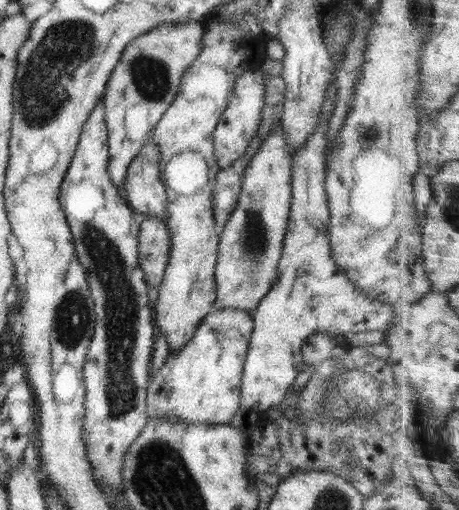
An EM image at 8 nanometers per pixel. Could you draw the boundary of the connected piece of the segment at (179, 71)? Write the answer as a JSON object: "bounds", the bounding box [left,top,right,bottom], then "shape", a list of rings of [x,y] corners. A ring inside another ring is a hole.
{"bounds":[103,22,204,193],"shape":[[[197,22],[165,23],[153,27],[126,46],[118,65],[110,74],[103,95],[110,155],[107,171],[112,184],[120,192],[124,193],[125,178],[132,159],[151,142],[156,123],[179,92],[182,76],[203,49],[203,33],[204,27]]]}

